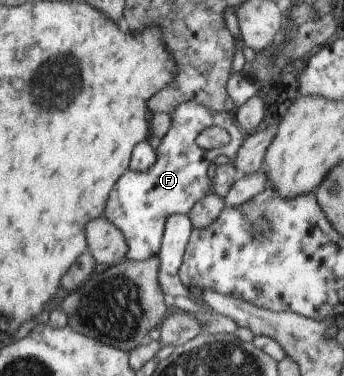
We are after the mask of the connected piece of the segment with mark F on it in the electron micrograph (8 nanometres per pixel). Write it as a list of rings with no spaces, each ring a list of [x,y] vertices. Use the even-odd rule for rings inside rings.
[[[185,101],[176,107],[171,114],[170,130],[157,148],[156,162],[146,172],[123,172],[105,206],[104,216],[125,236],[126,259],[143,261],[159,254],[167,218],[174,213],[189,214],[194,204],[209,192],[208,168],[214,158],[221,154],[234,156],[245,137],[232,113],[211,111],[197,101]],[[211,126],[225,128],[230,133],[231,139],[226,146],[210,150],[198,146],[197,136]]]

